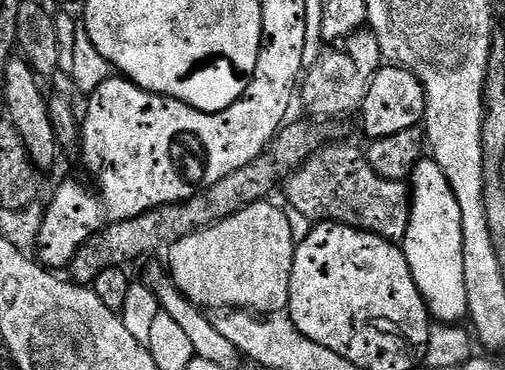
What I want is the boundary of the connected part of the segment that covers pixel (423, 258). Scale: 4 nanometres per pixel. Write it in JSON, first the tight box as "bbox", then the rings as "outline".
{"bbox":[402,157,468,323],"outline":[[[421,157],[413,168],[410,197],[412,199],[410,224],[402,239],[402,249],[410,264],[414,284],[418,284],[418,292],[428,306],[428,313],[437,323],[463,323],[468,316],[468,305],[466,304],[466,272],[462,268],[462,212],[458,209],[454,188],[450,188],[450,180],[446,180],[446,172],[442,172],[442,168],[438,168],[438,164],[432,161],[431,157]]]}

